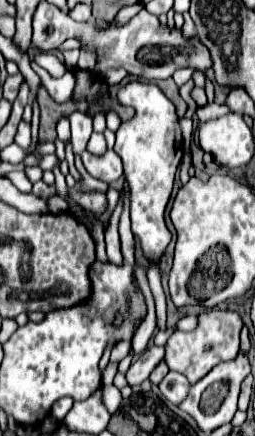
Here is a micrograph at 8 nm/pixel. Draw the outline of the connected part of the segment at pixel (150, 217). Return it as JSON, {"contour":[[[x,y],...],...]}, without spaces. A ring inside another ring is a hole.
{"contour":[[[132,81],[118,91],[118,101],[136,109],[136,115],[130,121],[122,123],[116,131],[114,147],[124,163],[124,175],[130,185],[132,233],[140,241],[144,255],[158,261],[166,245],[170,243],[170,231],[164,223],[164,209],[170,199],[174,177],[184,153],[178,115],[174,103],[154,83]]]}

